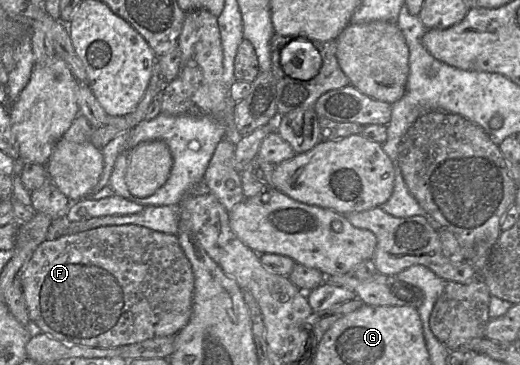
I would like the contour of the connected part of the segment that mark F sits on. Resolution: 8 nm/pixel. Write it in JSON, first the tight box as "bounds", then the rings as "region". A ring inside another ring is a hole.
{"bounds":[22,224,194,348],"region":[[[136,224],[100,226],[90,230],[46,240],[33,254],[22,277],[29,319],[54,339],[90,348],[111,348],[142,342],[155,337],[176,335],[189,321],[192,311],[194,276],[191,264],[176,235],[151,230]]]}

